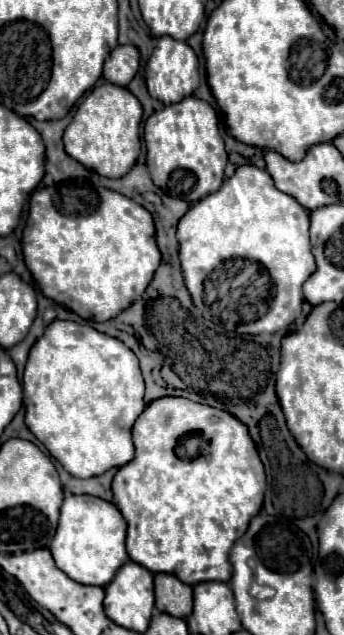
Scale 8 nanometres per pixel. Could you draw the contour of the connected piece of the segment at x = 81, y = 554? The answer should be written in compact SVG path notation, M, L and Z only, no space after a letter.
M68 495L60 509L60 521L50 543L50 553L56 567L62 569L70 579L84 585L106 587L110 579L114 579L118 567L128 561L124 539L126 521L114 503L92 495Z

